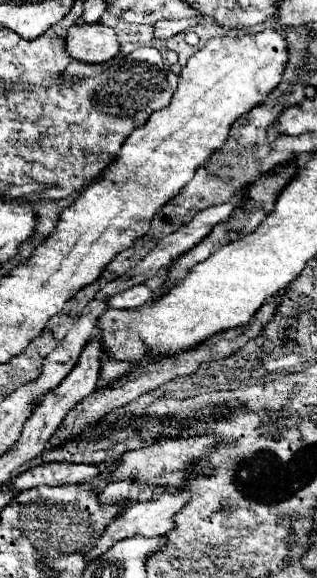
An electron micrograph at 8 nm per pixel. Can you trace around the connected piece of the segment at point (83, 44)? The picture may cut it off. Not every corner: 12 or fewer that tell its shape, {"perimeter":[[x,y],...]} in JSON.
{"perimeter":[[106,25],[68,31],[72,59],[104,63],[120,55],[116,31]]}

